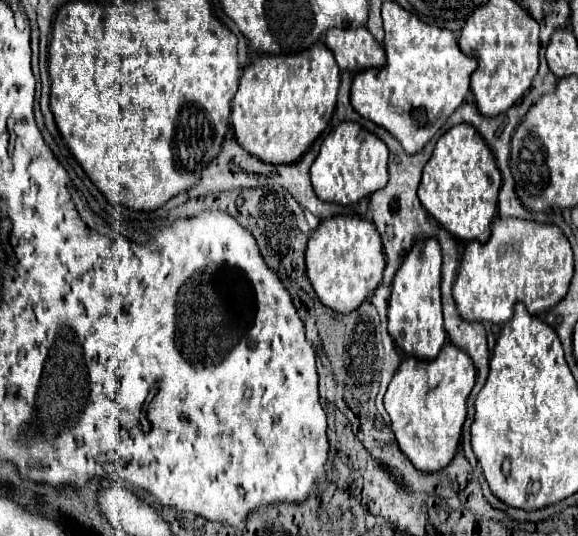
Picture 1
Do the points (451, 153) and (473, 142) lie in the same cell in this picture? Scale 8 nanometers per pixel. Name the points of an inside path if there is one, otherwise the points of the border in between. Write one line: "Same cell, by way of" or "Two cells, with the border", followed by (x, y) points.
Same cell, by way of (463, 154)

